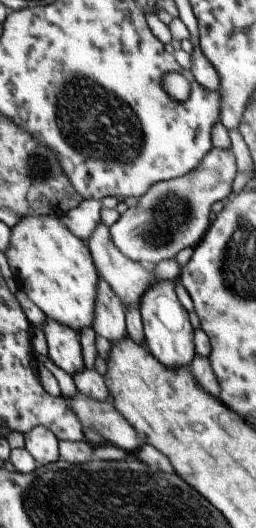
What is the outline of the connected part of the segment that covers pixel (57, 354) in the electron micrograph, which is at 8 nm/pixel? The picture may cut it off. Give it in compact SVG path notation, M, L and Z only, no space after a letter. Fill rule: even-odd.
M46 317L40 327L45 335L48 349L44 352L60 369L68 375L85 367L79 335L59 321Z

